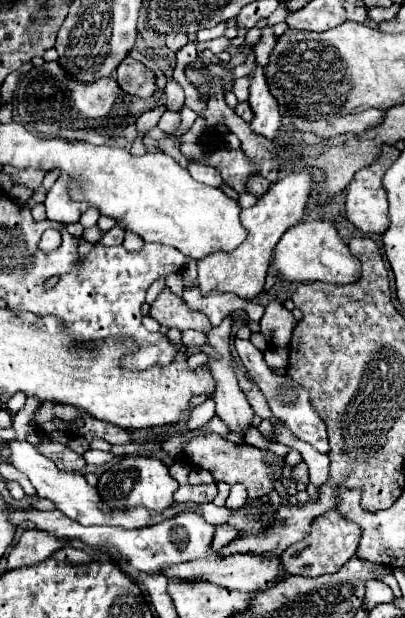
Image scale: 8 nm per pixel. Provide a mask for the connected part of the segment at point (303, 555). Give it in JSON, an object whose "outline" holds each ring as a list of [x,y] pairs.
{"outline":[[[338,510],[324,512],[322,516],[314,518],[310,534],[302,540],[292,544],[280,554],[282,564],[286,564],[288,574],[300,574],[300,576],[322,576],[322,574],[334,574],[340,570],[342,564],[346,564],[358,550],[362,530],[358,524],[346,520],[340,516]]]}

